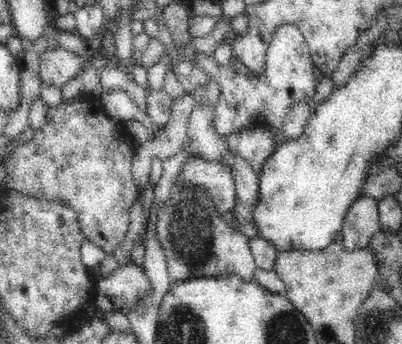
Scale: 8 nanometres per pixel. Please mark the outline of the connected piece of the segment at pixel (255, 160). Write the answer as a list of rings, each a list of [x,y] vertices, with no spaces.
[[[269,125],[257,126],[256,129],[241,130],[240,133],[233,134],[226,144],[259,175],[265,170],[265,162],[275,152],[274,136],[275,131]]]

